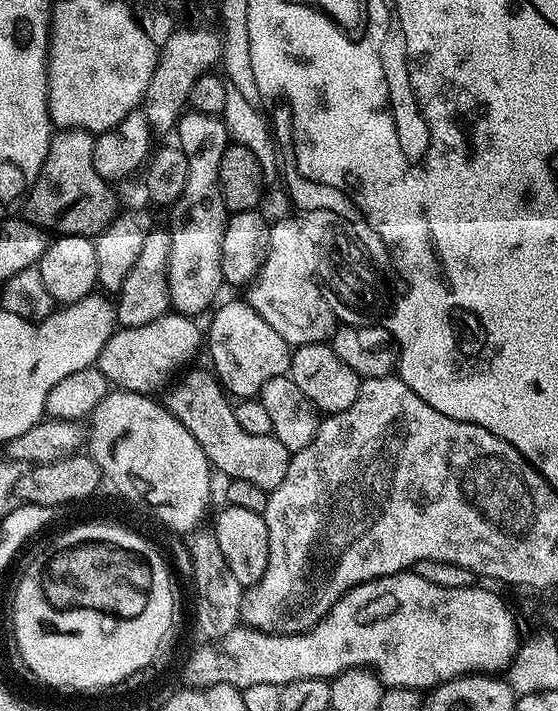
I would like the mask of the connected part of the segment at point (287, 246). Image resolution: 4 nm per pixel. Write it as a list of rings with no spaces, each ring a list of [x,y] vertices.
[[[281,218],[277,224],[271,225],[271,229],[268,256],[254,283],[247,289],[247,303],[252,305],[255,312],[262,314],[262,318],[266,318],[266,322],[270,322],[278,334],[282,334],[289,346],[325,343],[338,324],[332,317],[334,309],[328,304],[321,283],[310,272],[308,262],[300,260],[300,250],[294,250],[289,219]]]

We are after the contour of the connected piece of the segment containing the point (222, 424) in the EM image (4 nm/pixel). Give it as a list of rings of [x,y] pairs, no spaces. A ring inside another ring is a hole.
[[[192,372],[166,399],[166,407],[202,446],[209,465],[224,478],[254,482],[266,490],[277,488],[286,476],[290,453],[275,436],[246,434],[234,419],[234,404],[220,387],[215,375],[208,372]]]

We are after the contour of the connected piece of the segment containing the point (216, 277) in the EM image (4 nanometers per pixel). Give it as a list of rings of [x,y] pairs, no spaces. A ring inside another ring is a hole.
[[[188,110],[180,117],[178,143],[186,154],[186,188],[171,205],[172,228],[168,232],[166,283],[168,299],[177,313],[191,318],[213,307],[212,299],[224,284],[222,274],[222,234],[230,215],[224,204],[219,180],[222,154],[230,145],[227,126],[220,116]]]

